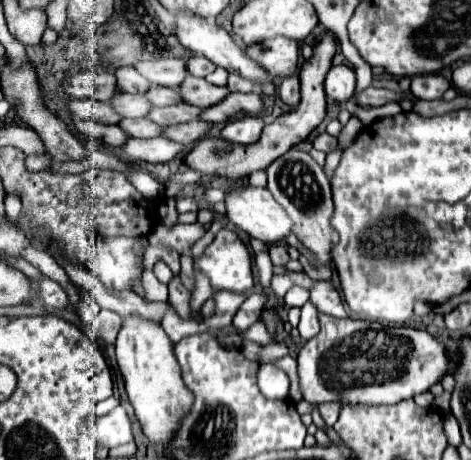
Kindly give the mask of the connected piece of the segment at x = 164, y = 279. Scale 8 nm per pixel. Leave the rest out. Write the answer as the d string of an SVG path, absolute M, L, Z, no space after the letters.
M156 262L156 266L154 266L154 274L156 274L156 278L158 278L162 284L170 284L170 280L174 278L172 270L170 270L164 262Z

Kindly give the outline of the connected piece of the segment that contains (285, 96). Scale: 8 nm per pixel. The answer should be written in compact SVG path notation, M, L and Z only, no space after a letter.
M292 74L292 76L286 76L280 86L278 86L278 94L280 98L288 104L288 106L296 106L298 100L300 100L300 82L298 82L298 76Z

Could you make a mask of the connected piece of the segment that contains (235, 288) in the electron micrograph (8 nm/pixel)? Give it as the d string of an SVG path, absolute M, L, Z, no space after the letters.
M222 228L214 242L194 258L194 270L208 276L214 290L248 294L252 290L250 254L242 240L228 228Z

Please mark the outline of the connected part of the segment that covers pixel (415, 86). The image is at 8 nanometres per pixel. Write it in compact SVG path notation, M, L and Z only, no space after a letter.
M426 74L426 76L414 76L410 92L418 100L436 100L442 98L442 94L450 88L450 82L440 74Z

